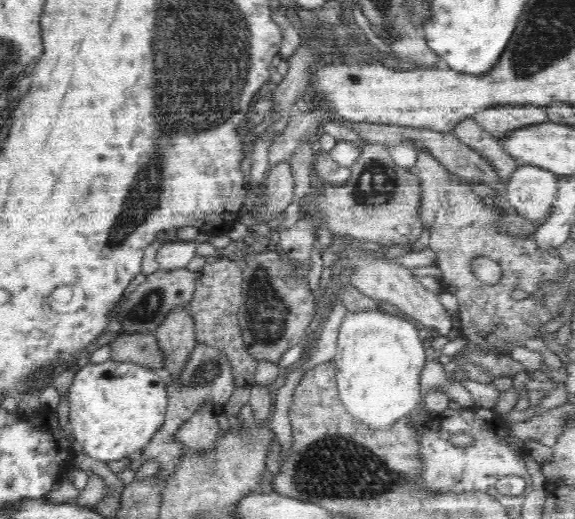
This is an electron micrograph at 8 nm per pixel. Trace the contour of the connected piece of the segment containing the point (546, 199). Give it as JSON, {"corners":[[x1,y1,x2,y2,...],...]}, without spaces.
{"corners":[[521,164,509,178,506,198,518,214,535,221,549,220,546,216,551,212,557,195,557,177,554,172]]}

